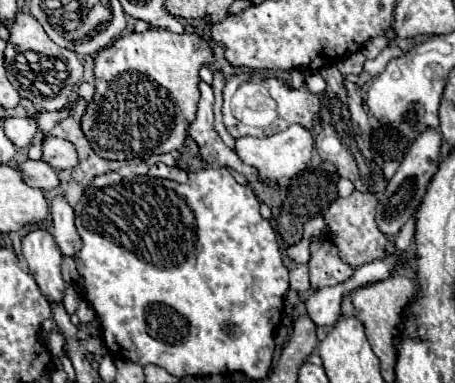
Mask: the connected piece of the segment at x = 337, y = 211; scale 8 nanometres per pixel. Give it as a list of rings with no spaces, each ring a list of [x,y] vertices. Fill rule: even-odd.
[[[353,190],[351,196],[347,198],[337,198],[329,210],[323,214],[329,232],[331,232],[331,240],[337,244],[341,258],[345,262],[349,262],[353,268],[359,268],[371,260],[383,260],[383,256],[387,256],[385,248],[387,248],[387,238],[385,234],[379,232],[377,224],[375,224],[375,206],[377,206],[377,198],[371,192],[359,192]]]

